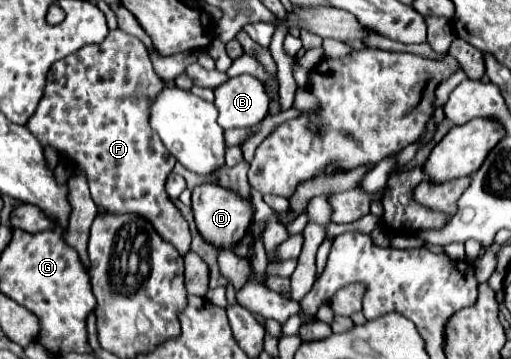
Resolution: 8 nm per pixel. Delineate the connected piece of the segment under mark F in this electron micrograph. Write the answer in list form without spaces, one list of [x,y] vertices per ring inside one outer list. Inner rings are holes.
[[[116,29],[108,33],[108,39],[104,39],[104,43],[82,47],[78,55],[70,55],[70,59],[54,63],[48,75],[42,103],[38,105],[36,115],[30,117],[28,129],[44,147],[56,147],[58,153],[74,163],[76,169],[82,169],[86,173],[96,205],[102,205],[106,211],[136,211],[154,225],[164,241],[172,243],[178,249],[180,257],[184,257],[190,251],[190,229],[164,191],[166,177],[170,175],[176,159],[166,151],[158,135],[154,135],[154,131],[150,131],[148,127],[150,97],[156,95],[162,85],[162,79],[152,69],[144,43],[138,37],[126,35],[124,31]]]

